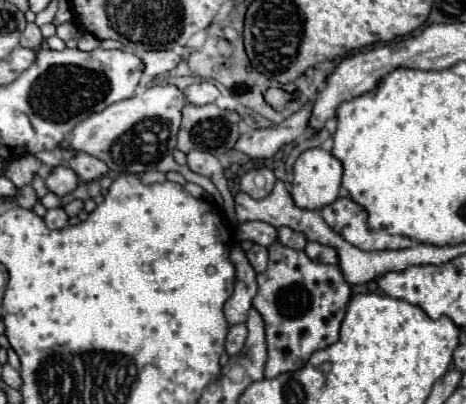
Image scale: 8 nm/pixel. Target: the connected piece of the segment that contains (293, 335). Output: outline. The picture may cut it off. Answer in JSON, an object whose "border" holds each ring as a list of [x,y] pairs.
{"border":[[[278,242],[268,248],[268,268],[256,276],[258,292],[252,306],[266,324],[268,360],[266,378],[300,370],[312,352],[338,342],[338,332],[350,302],[350,284],[338,266],[310,262],[302,250],[290,250]]]}

